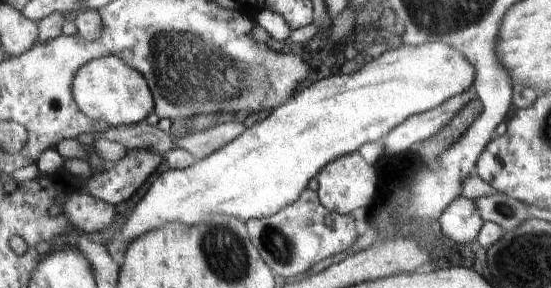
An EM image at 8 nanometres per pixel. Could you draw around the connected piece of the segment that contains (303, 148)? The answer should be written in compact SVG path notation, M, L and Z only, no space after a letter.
M432 42L427 44L422 44L421 46L410 47L402 46L398 44L393 46L392 49L388 49L382 52L382 55L378 56L378 59L372 60L365 63L359 71L353 74L336 75L336 77L328 77L320 81L315 81L310 85L310 87L304 87L300 93L297 93L290 98L284 105L280 108L272 110L266 119L254 123L252 127L245 129L240 136L236 137L234 141L221 147L217 152L211 153L204 159L197 159L194 165L183 170L172 170L166 171L154 181L151 188L144 195L141 201L136 205L136 209L132 211L130 219L126 221L126 225L122 227L120 233L113 235L112 240L108 249L109 253L117 252L119 249L125 249L128 251L128 247L134 239L138 236L145 235L146 232L152 232L156 228L162 228L166 223L172 224L172 221L176 223L184 223L184 225L194 225L194 223L202 223L214 215L222 214L225 216L232 216L238 218L239 220L253 220L265 218L276 214L281 211L282 208L286 208L298 201L301 197L301 193L305 191L310 185L310 181L315 180L319 175L320 171L324 169L326 164L332 163L332 161L338 159L340 156L352 152L358 152L360 147L364 143L372 143L373 140L379 137L384 138L389 132L392 132L397 125L400 125L404 120L408 120L410 116L416 116L419 113L430 111L431 109L437 108L439 105L445 103L446 100L452 99L454 96L460 96L462 92L465 92L468 88L472 87L476 79L476 67L474 67L473 61L468 61L464 55L462 55L460 50L454 49L449 43L446 42Z

